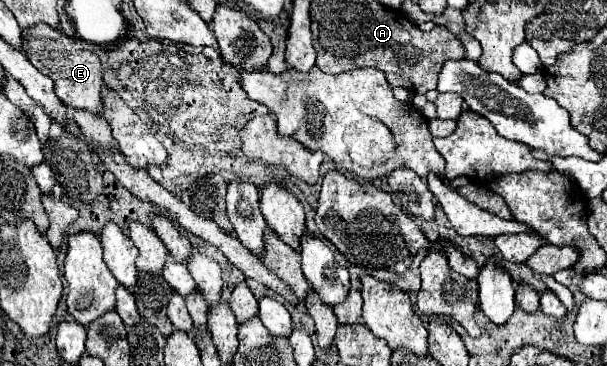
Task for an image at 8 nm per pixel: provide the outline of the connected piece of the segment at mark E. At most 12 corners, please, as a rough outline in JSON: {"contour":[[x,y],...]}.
{"contour":[[47,24],[23,30],[29,62],[65,106],[103,112],[103,68]]}

